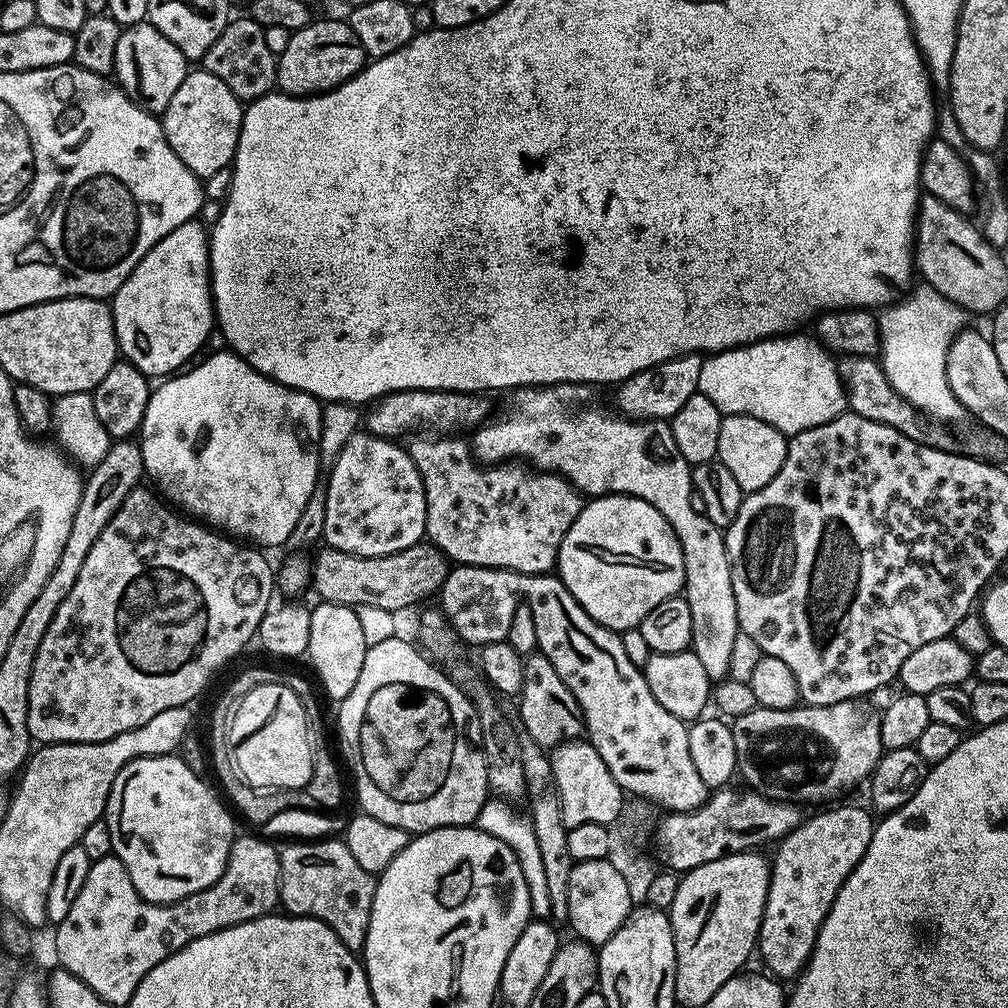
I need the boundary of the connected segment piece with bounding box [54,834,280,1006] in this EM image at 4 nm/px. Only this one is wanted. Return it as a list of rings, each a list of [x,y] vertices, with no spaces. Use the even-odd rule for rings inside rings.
[[[237,835],[232,841],[230,858],[222,878],[218,878],[214,886],[173,904],[151,904],[143,900],[138,890],[134,890],[134,882],[130,882],[126,866],[122,866],[114,854],[93,860],[86,882],[82,882],[82,890],[78,890],[74,906],[70,906],[70,914],[66,914],[66,918],[62,918],[62,922],[54,928],[59,967],[86,982],[86,986],[90,986],[90,990],[94,990],[94,994],[98,994],[98,998],[105,1000],[109,1006],[126,1006],[134,990],[138,990],[138,982],[142,982],[142,978],[150,974],[158,962],[170,958],[170,954],[182,950],[182,946],[194,942],[194,938],[206,938],[206,934],[269,915],[275,909],[272,907],[280,904],[280,854],[271,839],[256,836]]]

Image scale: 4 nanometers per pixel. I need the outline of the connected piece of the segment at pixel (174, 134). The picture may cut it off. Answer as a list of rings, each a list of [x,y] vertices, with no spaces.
[[[203,70],[189,71],[174,98],[170,98],[170,106],[162,113],[166,142],[170,142],[170,150],[186,162],[193,174],[201,178],[216,176],[223,168],[225,171],[236,156],[244,110],[245,105],[226,82]]]

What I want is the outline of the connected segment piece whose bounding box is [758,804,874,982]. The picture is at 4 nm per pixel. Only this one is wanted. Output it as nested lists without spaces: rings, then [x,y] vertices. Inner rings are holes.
[[[844,804],[841,808],[820,812],[809,820],[808,817],[801,819],[800,825],[792,832],[786,833],[783,840],[775,845],[776,857],[773,855],[770,860],[772,877],[766,894],[766,906],[760,919],[758,941],[758,956],[764,959],[765,966],[769,968],[765,969],[775,979],[781,982],[792,982],[803,972],[814,950],[818,930],[828,916],[828,911],[832,908],[842,882],[846,882],[854,866],[858,866],[858,862],[866,854],[870,846],[874,819],[872,820],[873,813],[867,807],[865,808],[855,808],[852,804]]]

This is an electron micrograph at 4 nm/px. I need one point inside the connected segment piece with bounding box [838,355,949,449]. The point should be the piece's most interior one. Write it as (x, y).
(870, 395)

